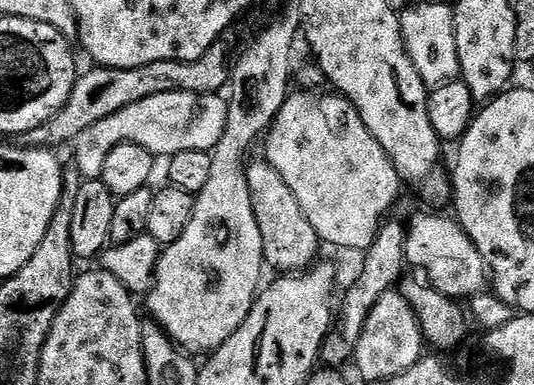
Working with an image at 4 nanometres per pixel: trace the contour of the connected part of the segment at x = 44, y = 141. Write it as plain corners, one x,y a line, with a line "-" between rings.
219,40
212,44
208,52
204,52
204,56
200,56
200,60
156,60
156,64
144,64
140,68
98,66
87,74
86,71
79,73
64,108
60,108
48,120
44,120
44,124
17,135
16,145
22,150
57,151
58,146
66,146
77,138
79,141
88,128
120,112
120,108
128,108
128,104
140,104
140,100
148,100
148,96
160,96
164,92
218,94
227,89
235,54
236,50
233,50
226,40

